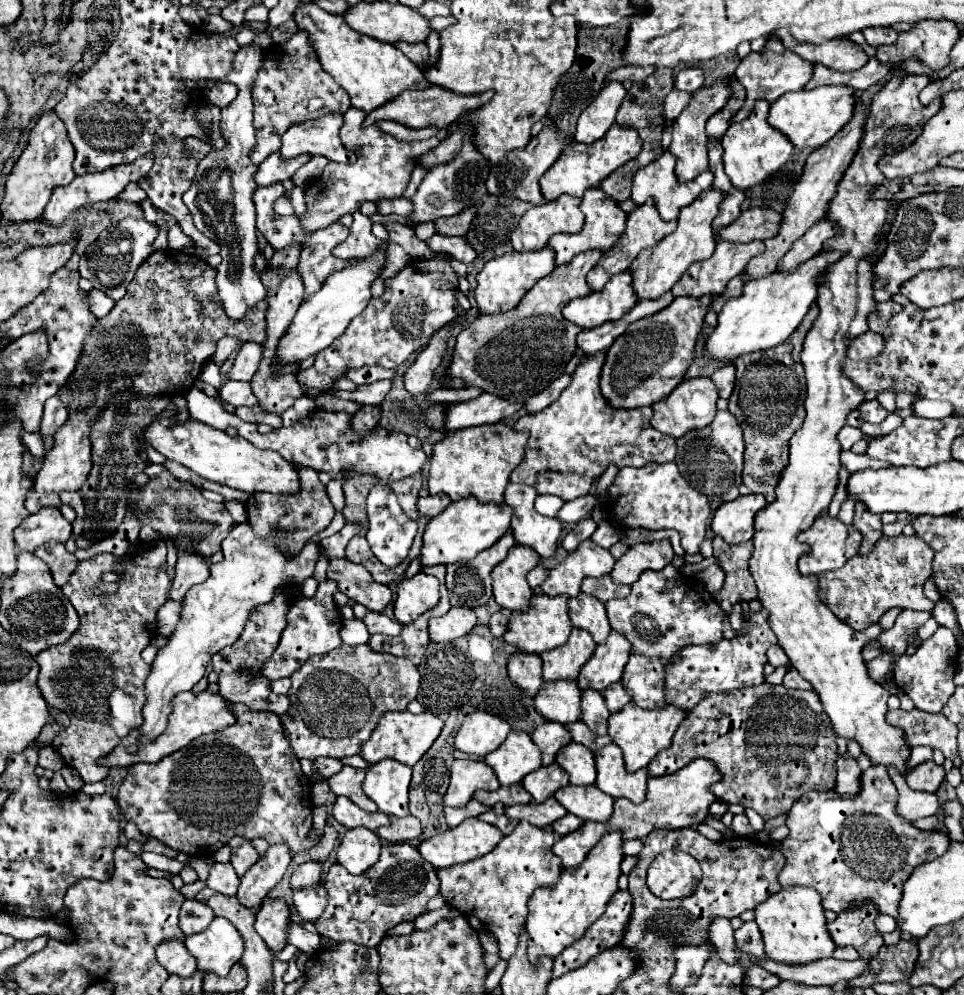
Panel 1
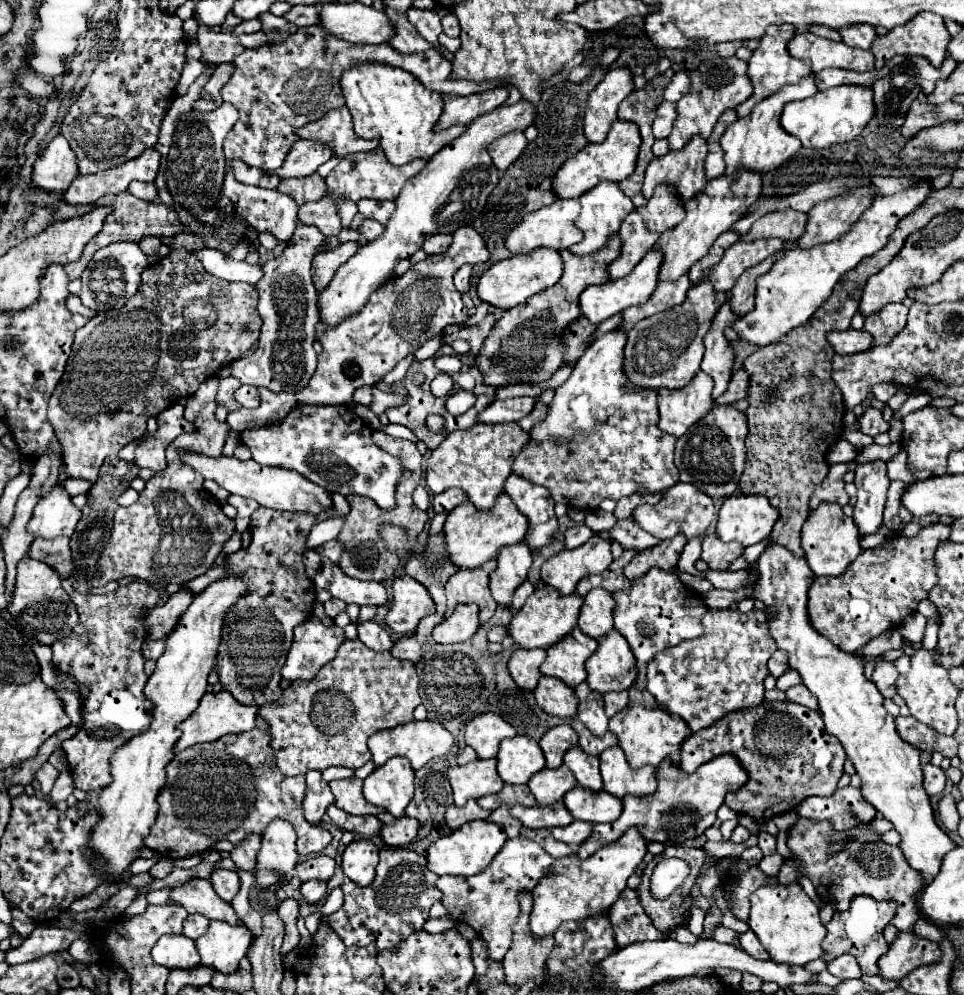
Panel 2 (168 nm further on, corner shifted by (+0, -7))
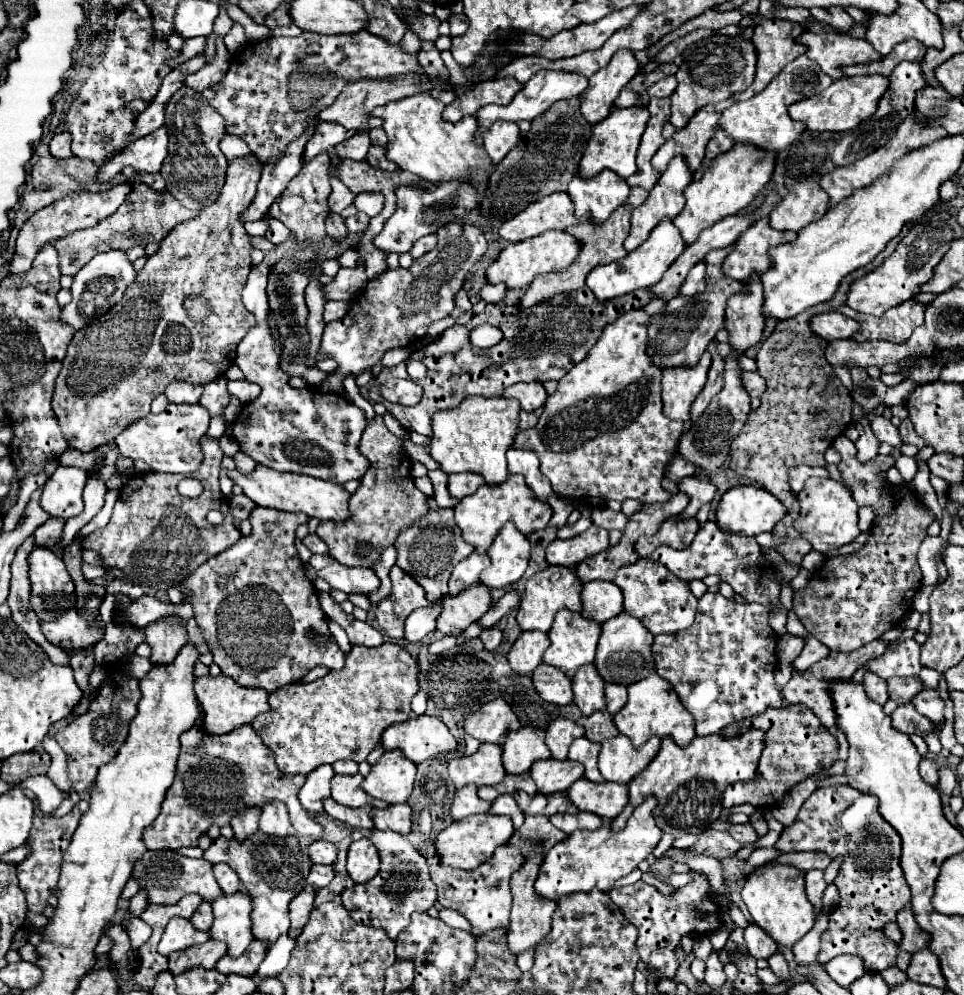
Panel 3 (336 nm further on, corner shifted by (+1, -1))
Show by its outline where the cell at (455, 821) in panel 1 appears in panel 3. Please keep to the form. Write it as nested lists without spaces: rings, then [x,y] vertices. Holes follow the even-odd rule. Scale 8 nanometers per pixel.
[[[466,785],[462,789],[456,791],[454,795],[454,803],[452,803],[452,817],[454,819],[464,819],[468,815],[476,815],[476,813],[486,813],[490,809],[490,801],[482,801],[476,795],[476,785]]]

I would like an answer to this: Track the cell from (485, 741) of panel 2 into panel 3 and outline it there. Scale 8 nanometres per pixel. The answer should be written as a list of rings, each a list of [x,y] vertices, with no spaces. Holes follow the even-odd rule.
[[[504,699],[488,701],[464,719],[464,731],[482,743],[486,741],[502,745],[504,737],[510,731],[516,731],[518,727],[520,721]]]

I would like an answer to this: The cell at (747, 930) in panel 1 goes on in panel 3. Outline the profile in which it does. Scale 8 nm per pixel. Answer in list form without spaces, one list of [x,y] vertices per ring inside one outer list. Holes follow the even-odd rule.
[[[748,925],[744,929],[744,941],[748,953],[756,959],[768,959],[778,951],[778,943],[774,943],[762,929],[758,929],[758,925]]]

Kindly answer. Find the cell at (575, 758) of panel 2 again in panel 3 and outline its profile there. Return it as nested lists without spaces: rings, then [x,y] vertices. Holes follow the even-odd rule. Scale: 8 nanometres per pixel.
[[[578,737],[570,745],[568,759],[584,763],[584,767],[586,767],[584,777],[586,779],[588,777],[600,777],[600,771],[598,771],[598,753],[600,753],[600,745],[598,743],[592,743],[586,737]]]

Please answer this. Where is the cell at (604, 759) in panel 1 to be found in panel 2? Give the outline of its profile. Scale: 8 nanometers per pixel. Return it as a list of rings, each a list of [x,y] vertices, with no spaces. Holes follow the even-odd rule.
[[[611,747],[599,755],[601,761],[601,777],[603,777],[603,789],[607,793],[613,793],[615,797],[647,797],[655,791],[657,781],[655,781],[655,769],[653,767],[641,767],[641,769],[631,769],[625,753],[621,747]]]

